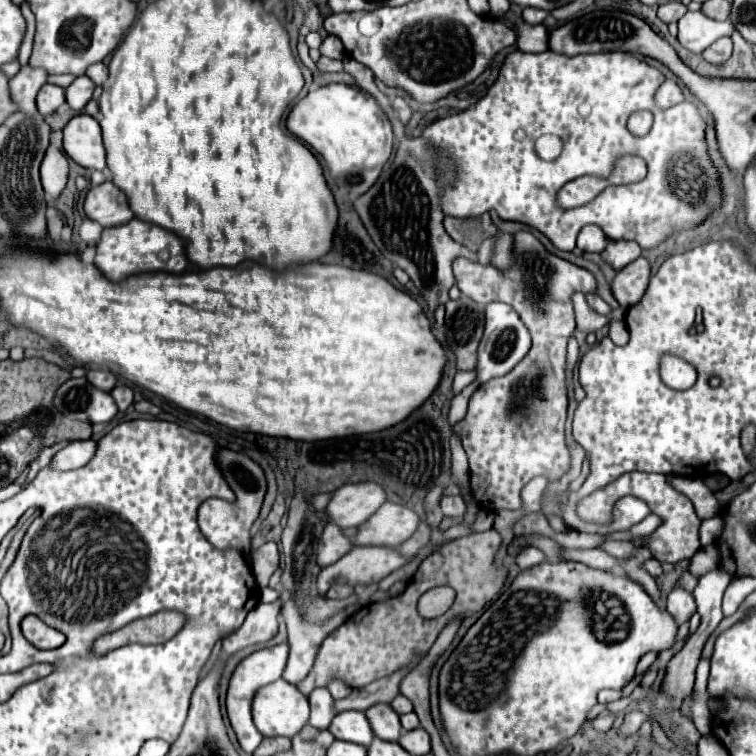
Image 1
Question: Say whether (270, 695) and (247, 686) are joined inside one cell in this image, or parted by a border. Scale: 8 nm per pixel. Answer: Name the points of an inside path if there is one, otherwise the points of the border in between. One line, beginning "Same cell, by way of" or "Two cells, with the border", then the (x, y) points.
Two cells, with the border (265, 737), (260, 734), (260, 731), (254, 724), (252, 702), (256, 692), (262, 686), (270, 685), (272, 682), (282, 679)

